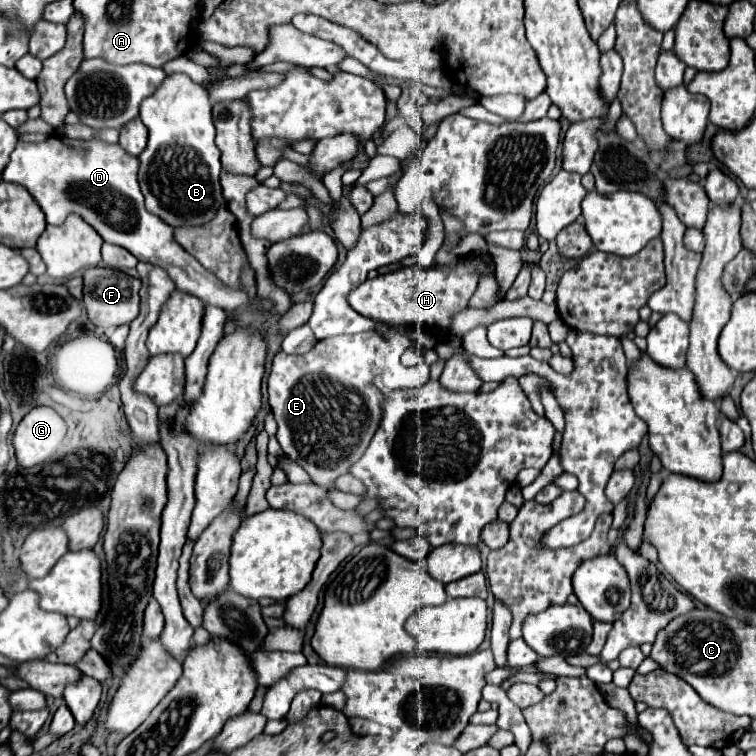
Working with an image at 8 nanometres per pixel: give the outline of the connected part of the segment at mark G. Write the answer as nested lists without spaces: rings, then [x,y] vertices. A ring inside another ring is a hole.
[[[33,407],[13,433],[15,457],[21,467],[33,467],[49,459],[67,431],[65,421],[51,407]]]

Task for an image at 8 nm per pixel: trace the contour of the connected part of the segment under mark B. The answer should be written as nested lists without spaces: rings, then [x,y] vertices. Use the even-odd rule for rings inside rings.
[[[169,75],[161,89],[141,103],[139,117],[149,129],[149,143],[139,155],[139,185],[149,213],[171,227],[207,225],[217,211],[225,207],[211,109],[205,87],[193,83],[187,75]]]

